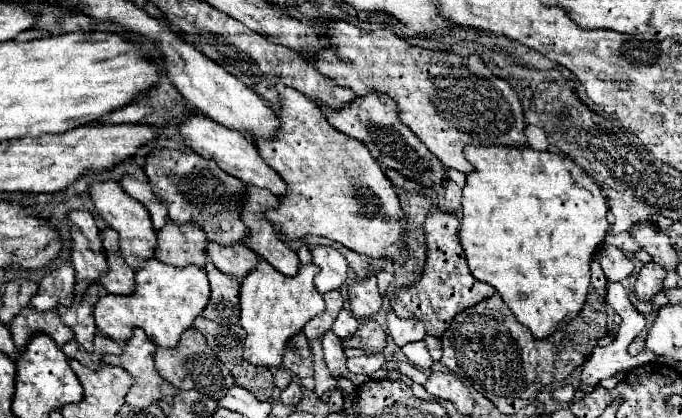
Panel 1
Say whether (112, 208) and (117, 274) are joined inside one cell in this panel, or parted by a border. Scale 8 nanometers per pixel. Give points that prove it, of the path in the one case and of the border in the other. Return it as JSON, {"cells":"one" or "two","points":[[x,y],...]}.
{"cells":"two","points":[[104,225],[117,231],[117,234],[119,234],[121,256],[135,271]]}

